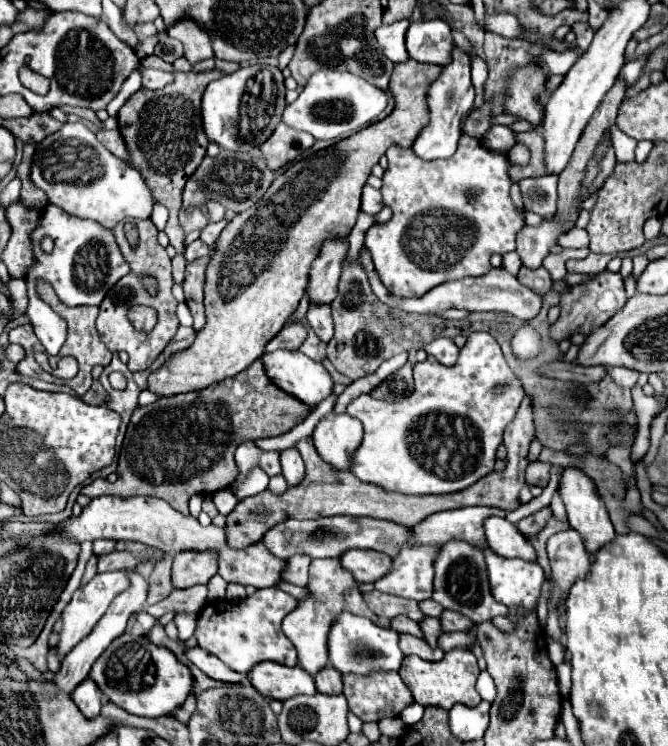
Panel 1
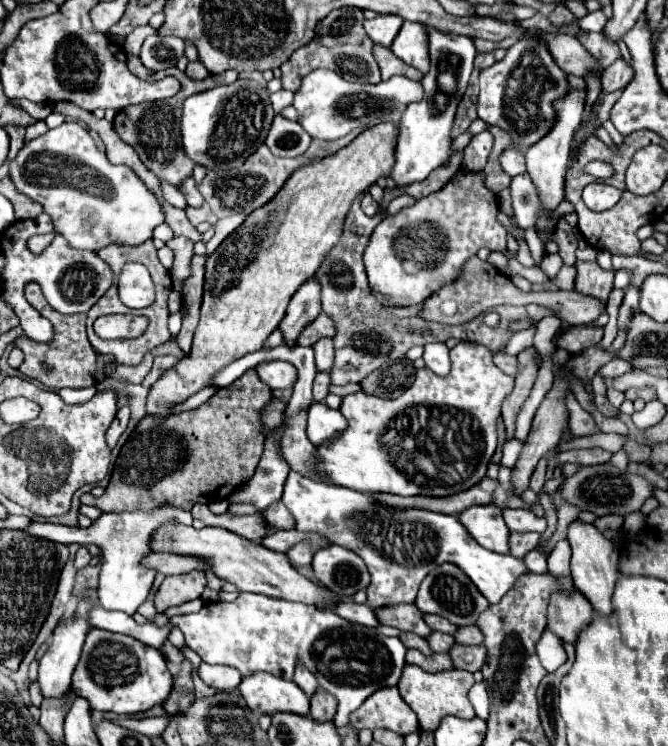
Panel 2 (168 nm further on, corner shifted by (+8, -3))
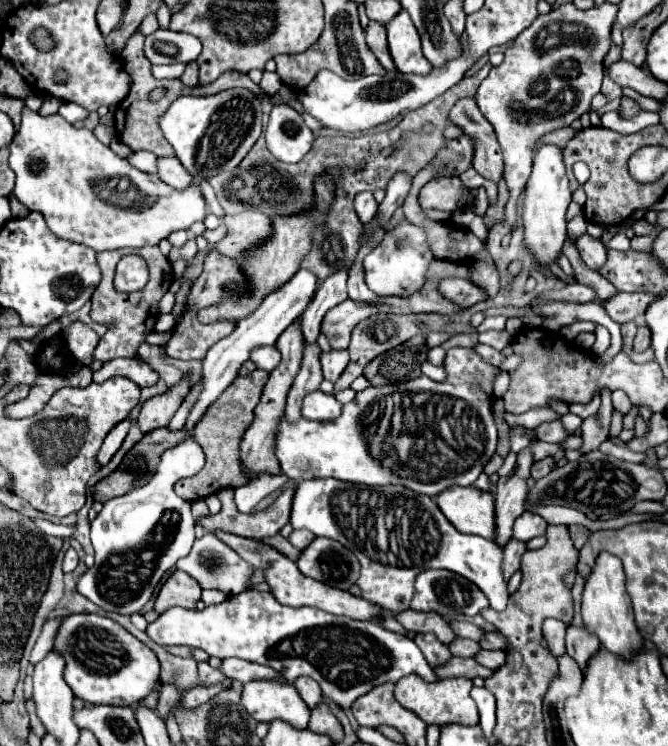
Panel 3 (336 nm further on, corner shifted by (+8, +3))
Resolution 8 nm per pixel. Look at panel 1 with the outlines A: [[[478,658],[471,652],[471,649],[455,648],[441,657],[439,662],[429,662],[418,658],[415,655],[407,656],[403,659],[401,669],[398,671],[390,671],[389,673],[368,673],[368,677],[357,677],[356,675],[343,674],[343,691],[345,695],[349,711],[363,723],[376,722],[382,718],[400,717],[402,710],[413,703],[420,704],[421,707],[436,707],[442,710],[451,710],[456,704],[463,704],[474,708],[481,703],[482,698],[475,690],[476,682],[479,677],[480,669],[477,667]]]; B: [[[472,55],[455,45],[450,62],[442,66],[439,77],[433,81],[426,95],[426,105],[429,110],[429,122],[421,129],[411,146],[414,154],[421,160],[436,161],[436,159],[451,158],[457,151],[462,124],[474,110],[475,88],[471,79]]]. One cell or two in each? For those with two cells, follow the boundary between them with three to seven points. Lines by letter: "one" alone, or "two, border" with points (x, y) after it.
A: two, border (398, 671), (398, 675), (409, 690), (414, 702)
B: one

